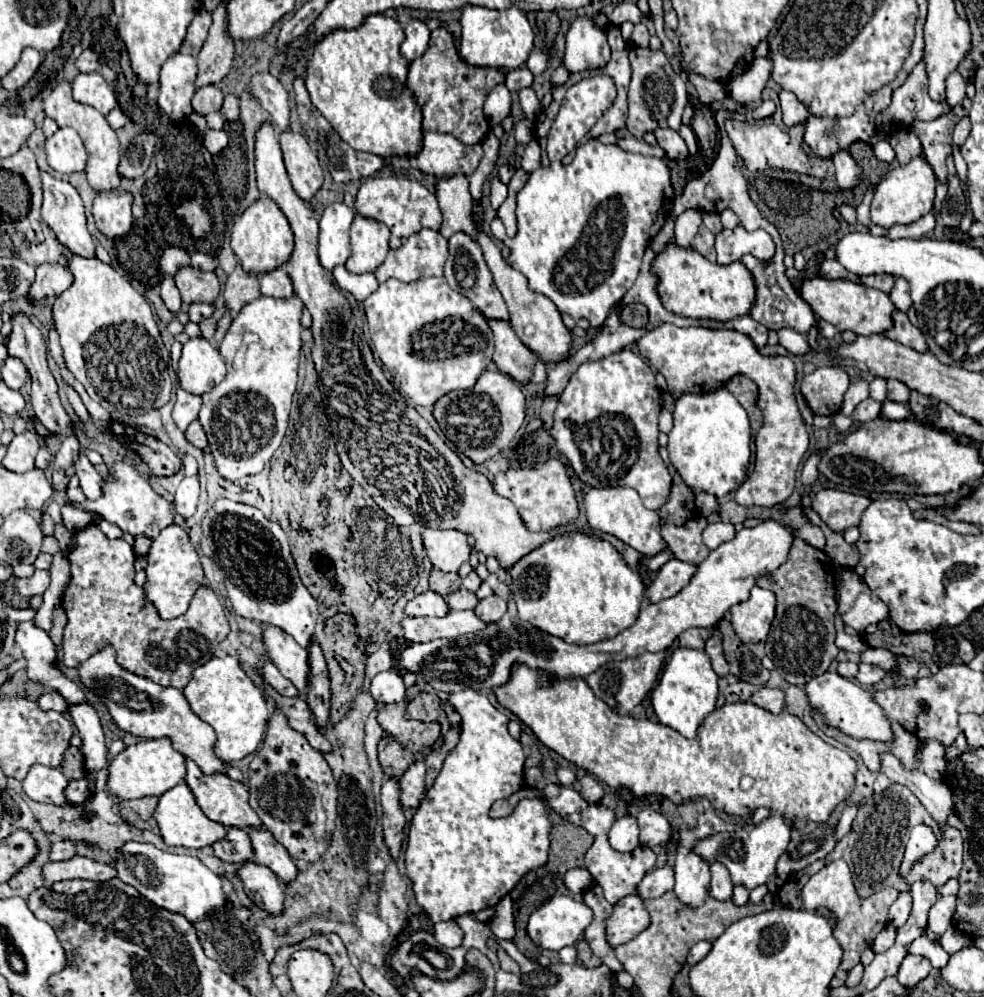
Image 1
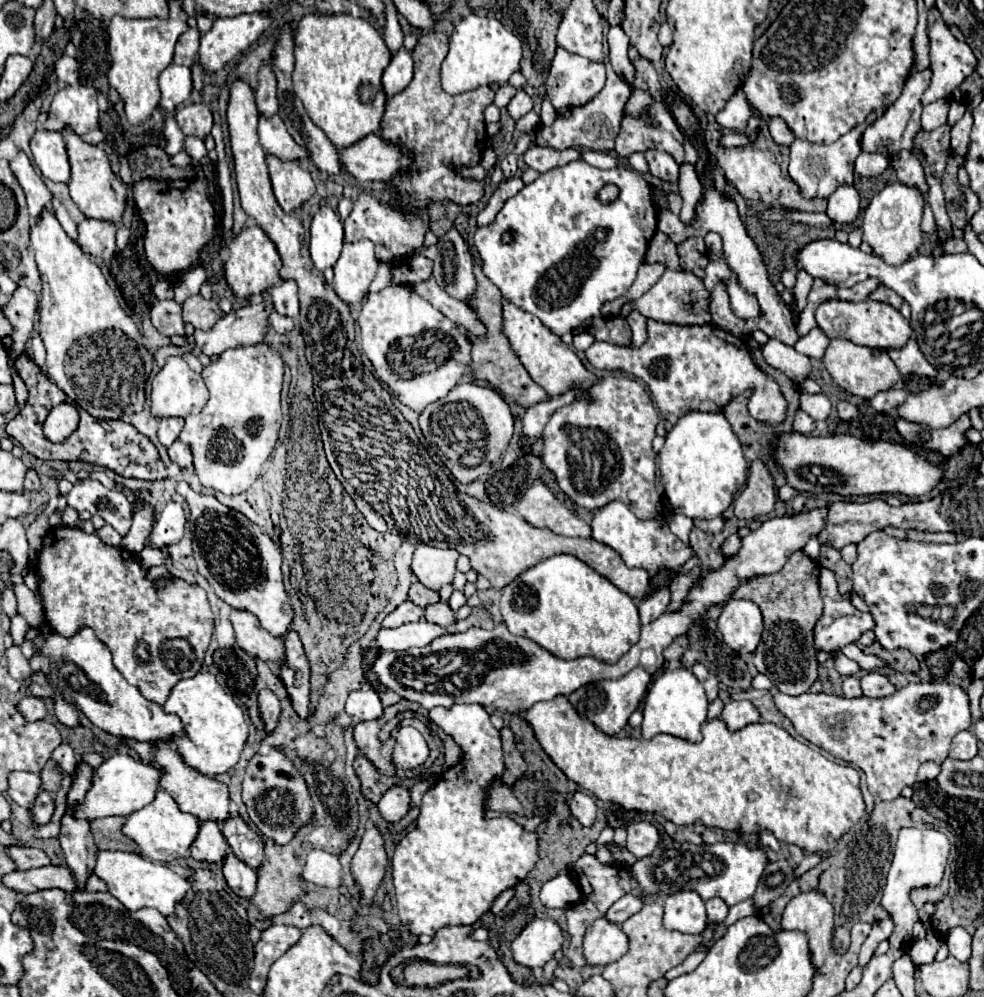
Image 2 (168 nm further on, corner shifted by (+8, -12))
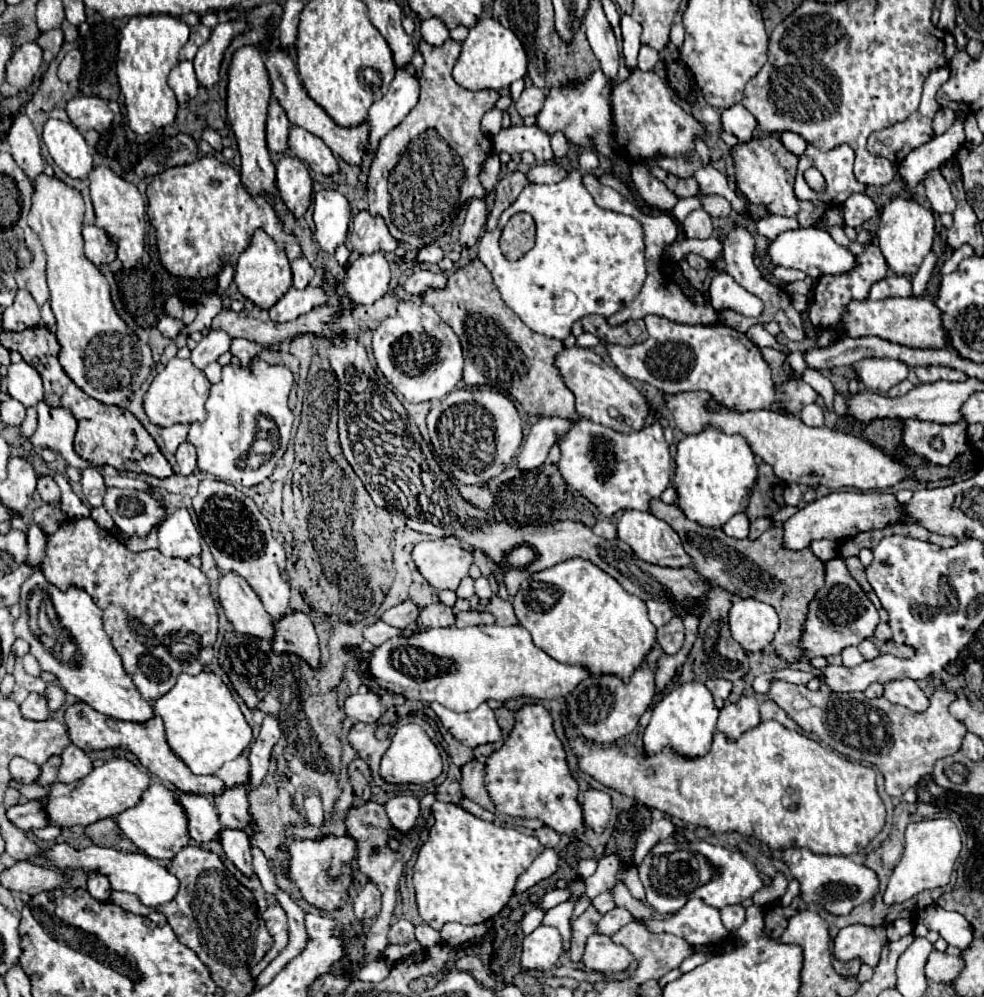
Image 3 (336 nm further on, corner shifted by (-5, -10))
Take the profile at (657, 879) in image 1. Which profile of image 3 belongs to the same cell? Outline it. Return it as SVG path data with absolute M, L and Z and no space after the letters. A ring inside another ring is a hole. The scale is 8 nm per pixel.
M613 908L611 912L607 912L601 922L597 924L597 932L601 934L615 934L619 928L623 928L625 924L629 924L633 920L631 912L627 908Z

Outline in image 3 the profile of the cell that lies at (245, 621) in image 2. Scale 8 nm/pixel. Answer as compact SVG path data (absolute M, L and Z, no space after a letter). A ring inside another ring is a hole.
M223 574L219 582L219 600L225 616L235 626L235 632L249 634L261 640L273 640L273 618L265 612L259 596L237 574Z

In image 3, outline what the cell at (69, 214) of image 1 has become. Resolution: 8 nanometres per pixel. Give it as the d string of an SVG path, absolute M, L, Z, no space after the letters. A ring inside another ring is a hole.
M19 114L7 134L7 144L11 148L13 160L23 168L27 178L35 184L37 176L45 170L45 160L41 156L39 136L25 114Z

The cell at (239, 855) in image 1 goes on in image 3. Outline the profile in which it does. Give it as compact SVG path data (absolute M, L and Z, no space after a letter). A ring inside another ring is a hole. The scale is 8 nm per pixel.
M179 794L179 798L189 814L189 836L199 844L219 840L223 826L219 822L215 800L197 794Z

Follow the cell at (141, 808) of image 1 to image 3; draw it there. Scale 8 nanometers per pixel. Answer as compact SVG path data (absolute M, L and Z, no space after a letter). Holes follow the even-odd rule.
M105 818L99 822L93 822L85 828L85 836L93 840L97 846L109 846L121 852L139 852L139 848L125 836L121 834L117 822L113 818Z

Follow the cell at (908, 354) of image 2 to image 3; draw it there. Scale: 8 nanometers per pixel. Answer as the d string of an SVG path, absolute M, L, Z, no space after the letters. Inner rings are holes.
M917 366L913 370L915 370L917 378L921 382L925 382L925 384L937 382L937 380L953 380L953 382L957 382L957 380L967 378L963 372L959 372L955 368L949 368L949 366Z

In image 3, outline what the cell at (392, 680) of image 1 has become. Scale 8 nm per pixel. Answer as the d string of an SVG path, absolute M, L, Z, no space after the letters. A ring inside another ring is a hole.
M363 690L345 700L345 712L349 718L357 718L359 722L373 724L381 718L385 708L377 694L373 694L371 690Z

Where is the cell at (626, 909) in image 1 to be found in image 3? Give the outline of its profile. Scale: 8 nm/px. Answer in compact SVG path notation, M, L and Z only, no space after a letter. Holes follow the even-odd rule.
M595 932L587 938L583 964L589 970L617 974L617 972L627 970L631 966L631 962L633 962L633 954L625 946L615 944L611 940L611 936Z

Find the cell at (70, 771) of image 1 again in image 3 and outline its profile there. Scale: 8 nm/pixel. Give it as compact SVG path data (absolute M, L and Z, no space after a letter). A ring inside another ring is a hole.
M59 756L49 758L49 760L41 766L41 774L39 774L37 782L39 782L41 786L49 786L49 784L57 782L57 770L59 770L59 764L61 764L61 758L59 758Z

